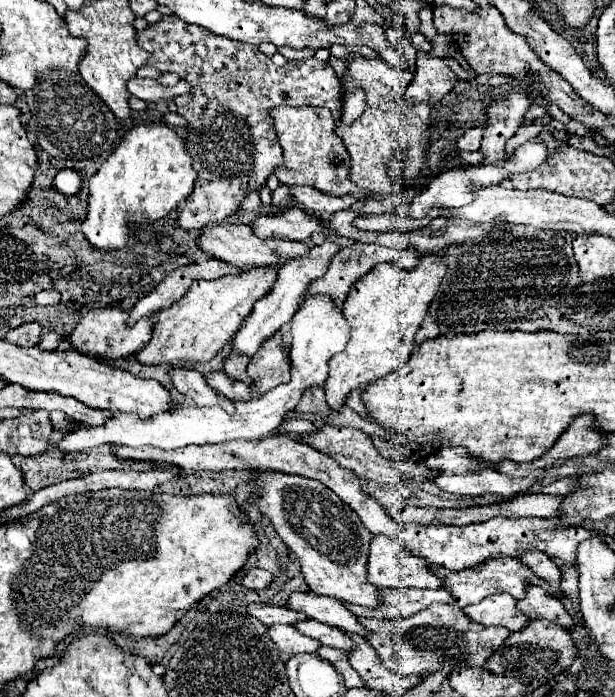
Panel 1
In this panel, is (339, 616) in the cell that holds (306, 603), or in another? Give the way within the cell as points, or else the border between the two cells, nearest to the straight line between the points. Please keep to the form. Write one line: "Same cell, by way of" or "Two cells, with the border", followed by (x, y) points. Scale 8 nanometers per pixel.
Same cell, by way of (322, 615)

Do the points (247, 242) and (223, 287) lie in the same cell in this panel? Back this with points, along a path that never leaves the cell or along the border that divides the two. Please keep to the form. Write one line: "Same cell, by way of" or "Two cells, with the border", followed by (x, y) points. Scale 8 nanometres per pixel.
Two cells, with the border (250, 268), (265, 268), (270, 266), (274, 267)

